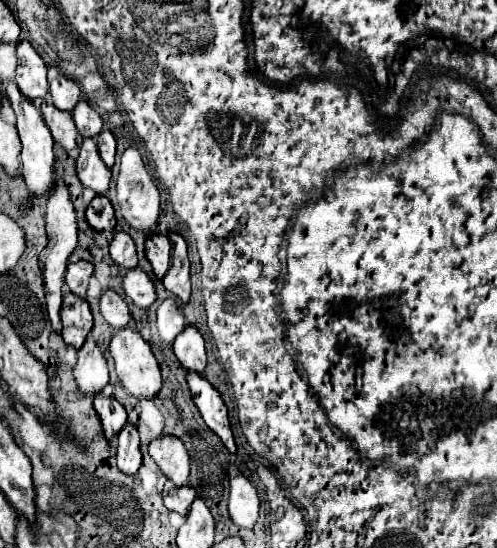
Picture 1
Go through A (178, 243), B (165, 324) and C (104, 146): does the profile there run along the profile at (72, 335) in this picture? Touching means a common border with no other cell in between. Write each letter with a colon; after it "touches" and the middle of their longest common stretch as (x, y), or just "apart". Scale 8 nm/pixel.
A: apart
B: apart
C: apart

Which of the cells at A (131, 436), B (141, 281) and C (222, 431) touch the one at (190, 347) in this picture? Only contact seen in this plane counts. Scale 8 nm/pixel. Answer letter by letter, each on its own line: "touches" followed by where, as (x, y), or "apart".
A: apart
B: apart
C: touches (195, 373)

